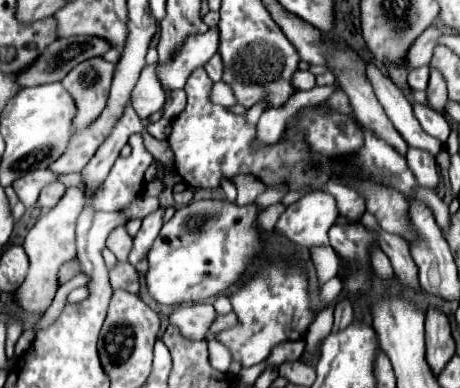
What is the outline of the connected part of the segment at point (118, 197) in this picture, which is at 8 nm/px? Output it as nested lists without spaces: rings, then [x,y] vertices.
[[[133,134],[129,138],[129,146],[131,154],[127,158],[119,158],[113,164],[107,180],[97,190],[97,196],[93,200],[93,206],[97,210],[117,212],[143,192],[145,170],[153,164],[155,158],[145,148],[141,134]]]

